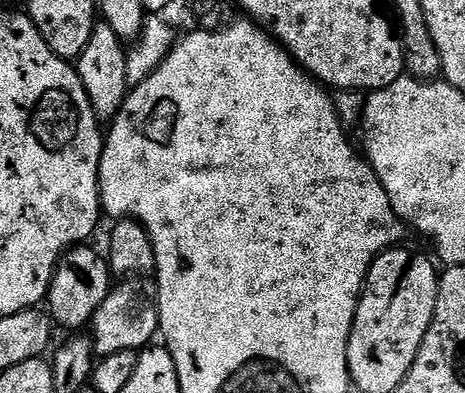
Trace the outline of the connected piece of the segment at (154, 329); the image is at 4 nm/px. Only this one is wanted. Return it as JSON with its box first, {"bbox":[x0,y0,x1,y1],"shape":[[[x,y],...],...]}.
{"bbox":[89,278,160,356],"shape":[[[127,278],[116,283],[101,302],[89,325],[89,335],[95,345],[95,356],[121,354],[121,350],[139,352],[151,339],[160,335],[157,288],[147,278]]]}

